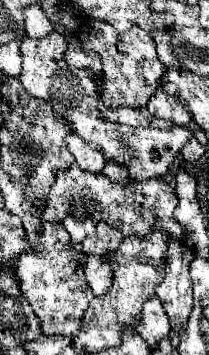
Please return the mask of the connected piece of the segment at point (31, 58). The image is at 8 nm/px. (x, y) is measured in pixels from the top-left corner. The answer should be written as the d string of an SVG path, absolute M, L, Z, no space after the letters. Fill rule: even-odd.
M51 32L43 40L25 38L21 42L23 70L21 70L19 82L23 84L25 92L31 98L49 102L53 106L53 110L63 120L67 120L85 142L89 142L97 150L101 150L107 160L115 160L115 162L121 162L123 166L129 166L129 172L133 174L135 180L165 176L169 166L173 164L175 156L179 154L181 146L189 138L193 138L193 130L189 130L185 126L175 126L173 130L131 128L131 126L107 122L97 108L99 90L97 90L95 74L85 68L73 68L63 58L69 44L73 44L73 36L59 34L59 32Z

